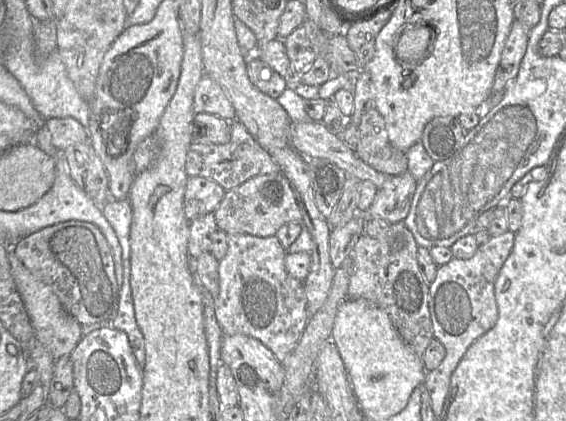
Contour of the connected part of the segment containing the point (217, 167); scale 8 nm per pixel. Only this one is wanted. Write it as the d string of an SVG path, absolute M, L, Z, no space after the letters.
M238 120L229 121L231 139L223 145L206 145L192 142L187 152L185 169L188 177L200 176L232 190L257 175L279 173L280 168Z

